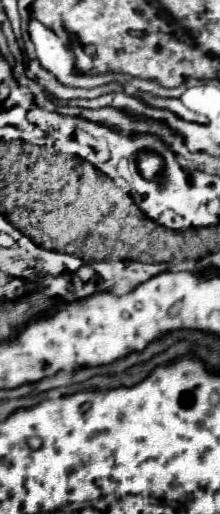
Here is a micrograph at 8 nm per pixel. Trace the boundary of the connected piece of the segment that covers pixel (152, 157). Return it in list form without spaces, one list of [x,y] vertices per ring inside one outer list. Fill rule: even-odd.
[[[142,151],[138,167],[146,179],[160,179],[160,161],[162,161],[160,155],[150,153],[150,151]]]

